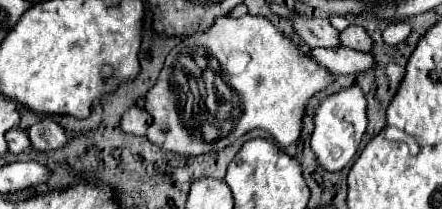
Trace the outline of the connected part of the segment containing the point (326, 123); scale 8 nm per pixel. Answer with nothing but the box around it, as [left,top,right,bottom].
[310,85,366,171]

